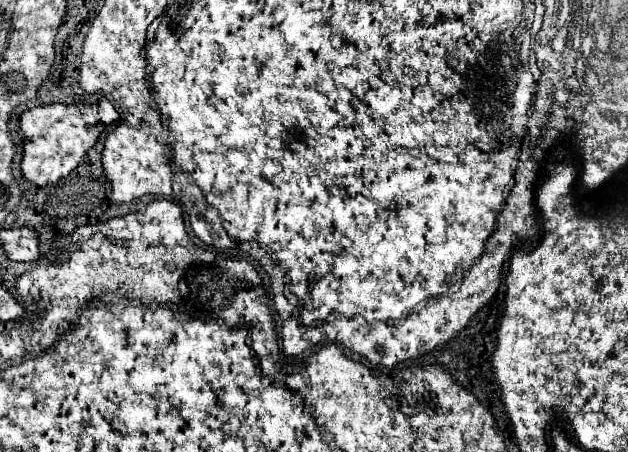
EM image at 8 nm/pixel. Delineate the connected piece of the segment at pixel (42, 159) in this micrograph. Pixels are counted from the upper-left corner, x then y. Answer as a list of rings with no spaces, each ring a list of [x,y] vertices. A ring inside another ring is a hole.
[[[100,98],[94,104],[48,104],[22,112],[20,134],[24,136],[22,174],[36,186],[54,184],[68,176],[96,144],[98,136],[118,120],[118,112],[108,98]]]

